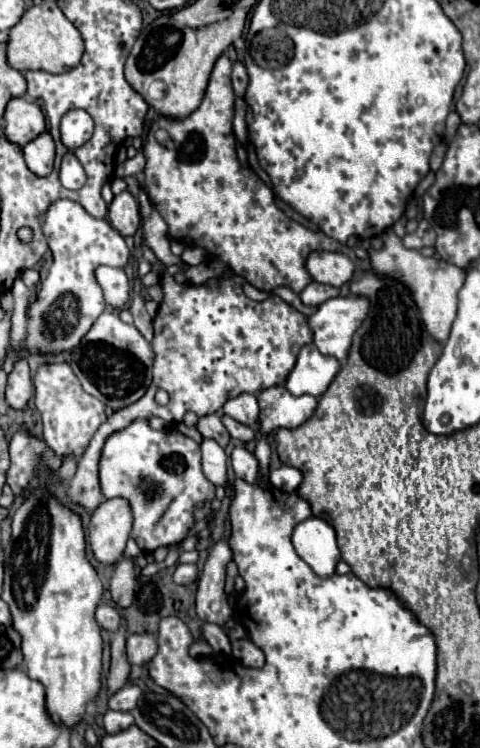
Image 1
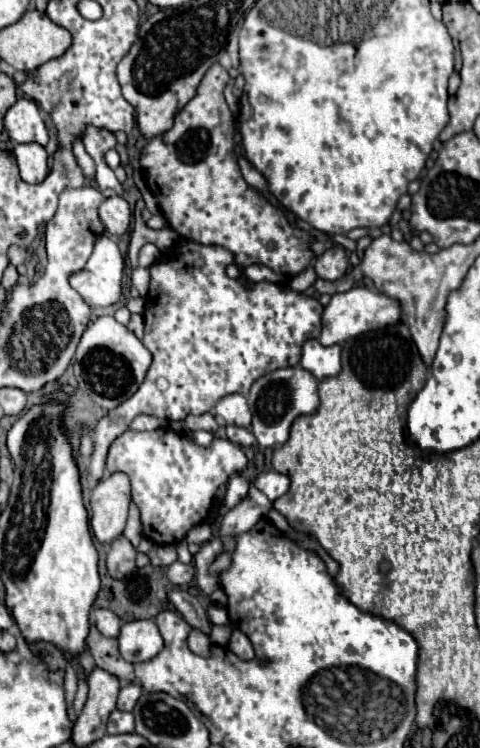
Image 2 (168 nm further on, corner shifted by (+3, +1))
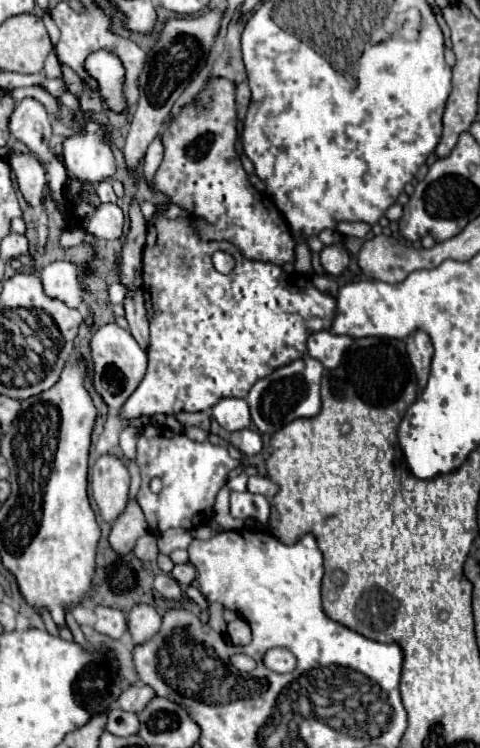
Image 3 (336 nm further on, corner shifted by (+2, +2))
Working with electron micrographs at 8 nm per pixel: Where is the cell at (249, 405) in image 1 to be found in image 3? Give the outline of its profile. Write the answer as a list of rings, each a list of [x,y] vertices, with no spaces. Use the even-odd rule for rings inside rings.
[[[221,399],[215,407],[213,407],[213,419],[229,433],[239,431],[249,427],[251,417],[249,417],[249,405],[245,399]]]

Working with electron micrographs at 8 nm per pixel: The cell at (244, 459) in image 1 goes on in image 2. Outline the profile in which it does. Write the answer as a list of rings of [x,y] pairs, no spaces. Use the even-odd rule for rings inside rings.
[[[232,474],[228,480],[228,490],[226,490],[226,500],[224,504],[228,508],[236,506],[242,498],[246,498],[248,494],[248,480],[242,474]]]

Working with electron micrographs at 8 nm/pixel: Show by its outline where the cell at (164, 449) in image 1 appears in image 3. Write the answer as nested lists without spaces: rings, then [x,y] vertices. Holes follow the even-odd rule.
[[[147,427],[139,433],[137,439],[137,463],[141,467],[141,493],[137,493],[137,501],[147,517],[149,531],[159,535],[173,527],[183,529],[195,529],[201,525],[207,525],[213,517],[213,508],[217,493],[229,473],[239,467],[239,461],[235,461],[227,447],[213,445],[209,441],[195,443],[183,433],[173,433],[167,427]],[[153,477],[159,477],[163,481],[163,489],[159,493],[153,493],[149,489],[149,481]]]

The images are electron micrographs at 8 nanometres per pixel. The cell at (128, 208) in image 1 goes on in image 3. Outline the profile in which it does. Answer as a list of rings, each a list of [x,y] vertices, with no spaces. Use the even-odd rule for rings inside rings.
[[[115,203],[99,205],[97,213],[91,217],[87,231],[93,233],[97,239],[119,239],[123,235],[125,215]]]

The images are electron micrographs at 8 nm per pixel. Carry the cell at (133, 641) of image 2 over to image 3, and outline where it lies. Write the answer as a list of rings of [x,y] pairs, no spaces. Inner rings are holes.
[[[139,603],[127,613],[127,625],[129,625],[129,633],[133,637],[133,643],[139,645],[139,643],[151,639],[159,631],[161,615],[151,605]]]

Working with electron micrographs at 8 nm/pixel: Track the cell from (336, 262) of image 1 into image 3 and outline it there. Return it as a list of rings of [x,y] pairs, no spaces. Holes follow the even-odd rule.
[[[329,245],[321,251],[321,265],[329,275],[341,275],[349,265],[349,253],[343,245]]]

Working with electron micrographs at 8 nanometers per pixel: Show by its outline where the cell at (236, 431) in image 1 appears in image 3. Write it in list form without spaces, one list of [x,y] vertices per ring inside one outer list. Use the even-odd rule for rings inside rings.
[[[241,429],[231,433],[231,445],[239,449],[243,455],[257,455],[261,451],[261,437],[257,431],[251,429]]]

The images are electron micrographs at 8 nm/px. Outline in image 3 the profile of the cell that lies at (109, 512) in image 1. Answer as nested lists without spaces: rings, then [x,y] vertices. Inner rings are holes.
[[[115,453],[101,455],[93,465],[91,491],[105,521],[111,523],[123,513],[129,497],[129,469]]]

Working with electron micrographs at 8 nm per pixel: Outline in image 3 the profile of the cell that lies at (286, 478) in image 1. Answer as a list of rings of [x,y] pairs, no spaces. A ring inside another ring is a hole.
[[[249,477],[247,491],[249,493],[259,493],[259,495],[271,499],[279,491],[279,487],[269,477]]]

